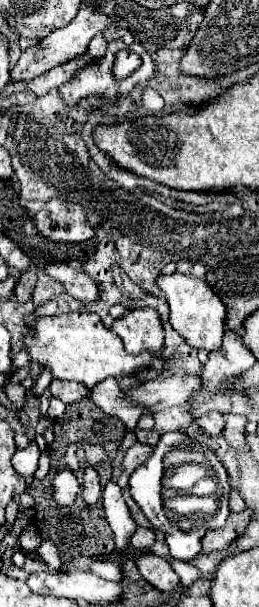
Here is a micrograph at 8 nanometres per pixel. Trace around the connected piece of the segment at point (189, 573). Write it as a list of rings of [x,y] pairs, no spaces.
[[[166,557],[166,561],[170,561],[172,569],[178,573],[178,577],[180,577],[180,581],[182,581],[182,583],[192,583],[192,579],[198,579],[198,577],[200,577],[198,569],[196,569],[194,565],[190,565],[190,563],[174,561],[172,557]]]

